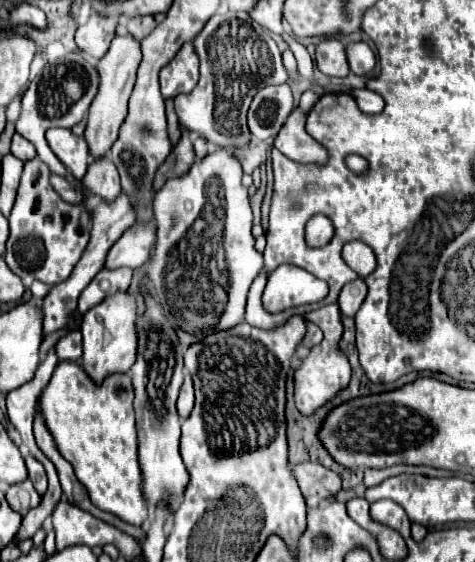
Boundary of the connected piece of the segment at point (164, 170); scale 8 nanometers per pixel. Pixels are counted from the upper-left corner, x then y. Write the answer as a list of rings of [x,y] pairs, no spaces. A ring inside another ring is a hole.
[[[179,125],[179,131],[183,131],[181,139],[177,145],[173,145],[173,151],[171,155],[159,165],[157,173],[155,173],[155,179],[153,179],[153,193],[159,191],[159,187],[163,187],[163,183],[171,177],[177,177],[177,175],[183,175],[193,159],[195,159],[195,151],[193,151],[193,143],[191,143],[191,133]]]

